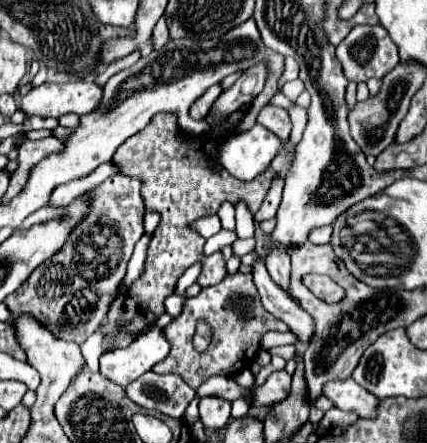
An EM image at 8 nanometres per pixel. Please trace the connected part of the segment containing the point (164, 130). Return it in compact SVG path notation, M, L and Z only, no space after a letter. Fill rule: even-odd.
M158 113L142 131L126 139L126 143L122 143L112 157L114 163L120 165L120 171L124 175L142 179L142 197L146 209L154 209L160 213L160 222L148 247L146 269L142 277L130 287L130 293L124 301L122 323L112 333L120 335L116 347L126 347L134 337L138 337L146 327L150 327L158 315L164 313L164 299L174 291L176 279L204 257L202 247L206 239L190 229L192 221L216 213L222 201L234 203L242 199L248 203L250 211L256 213L272 183L270 173L262 173L252 181L240 181L228 171L214 173L206 167L206 161L210 161L216 151L214 139L198 137L186 139L182 143L180 137L182 135L176 117L172 113Z

